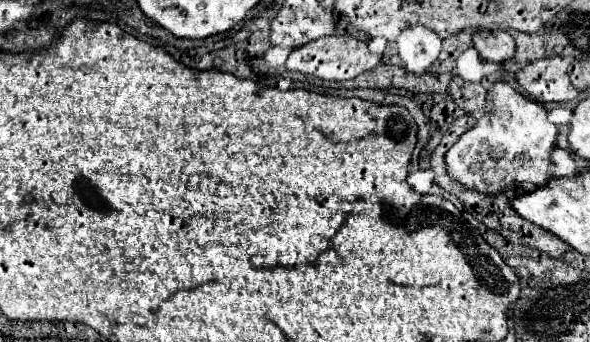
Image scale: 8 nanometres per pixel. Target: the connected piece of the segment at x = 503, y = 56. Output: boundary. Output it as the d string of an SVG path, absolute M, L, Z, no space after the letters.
M477 31L473 35L473 47L481 59L491 63L505 63L515 57L515 41L507 31Z

